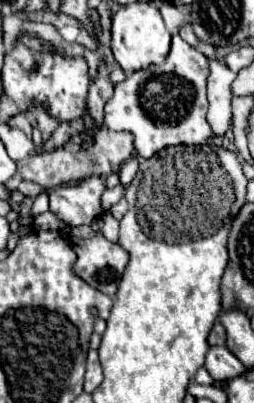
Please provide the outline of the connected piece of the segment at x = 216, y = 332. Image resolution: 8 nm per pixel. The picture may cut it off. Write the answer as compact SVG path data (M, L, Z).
M217 321L209 333L209 345L225 345L225 327L221 325L221 321Z

